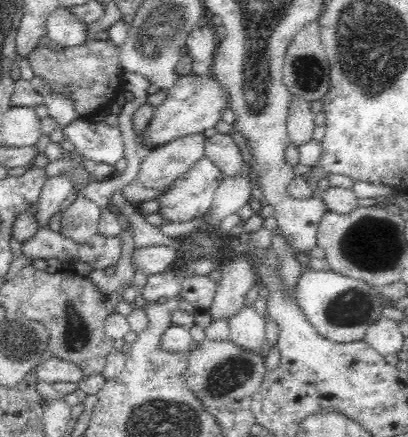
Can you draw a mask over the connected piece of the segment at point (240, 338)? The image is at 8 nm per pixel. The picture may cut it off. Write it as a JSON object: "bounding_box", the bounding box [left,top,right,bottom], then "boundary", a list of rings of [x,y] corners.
{"bounding_box":[228,306,268,351],"boundary":[[[257,306],[242,307],[228,318],[228,339],[250,351],[262,351],[265,342],[265,324],[268,317]]]}

